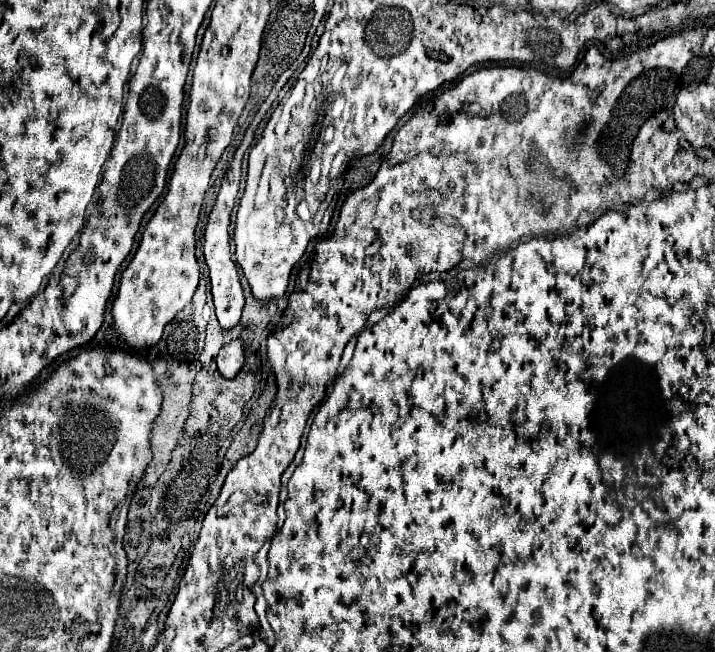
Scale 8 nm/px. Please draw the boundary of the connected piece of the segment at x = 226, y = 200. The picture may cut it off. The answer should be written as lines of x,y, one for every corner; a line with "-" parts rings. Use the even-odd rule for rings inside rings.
260,107
258,113
254,115
250,127
246,129
246,135
240,143
240,147
236,149
234,153
234,159
230,163
230,169
228,173
224,175
222,179
222,187
218,191
218,197
216,197
216,203
210,211
210,217
208,217
208,225
206,225
206,233
204,233
204,259
210,267
210,281
212,281
212,295
214,295
214,305
216,305
216,315
218,315
218,321
224,329
232,329
238,321
240,321
240,313
242,313
242,307
244,307
244,295
242,295
242,285
240,285
240,279
238,271
236,271
236,265
232,261
232,254
230,250
230,235
228,235
228,227
230,227
230,217
232,209
234,209
234,199
239,190
241,169
242,169
242,155
246,153
246,149
250,147
252,139
254,139
254,131
256,127
264,117
268,109

